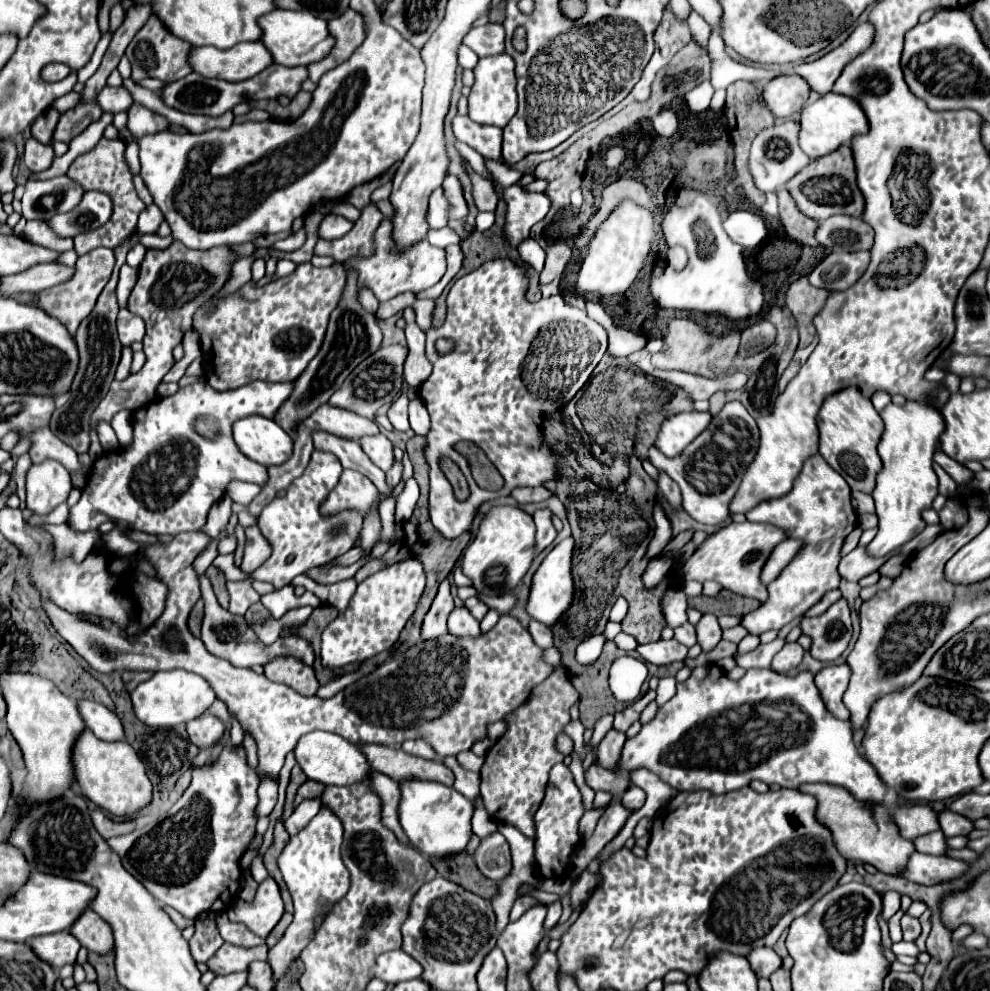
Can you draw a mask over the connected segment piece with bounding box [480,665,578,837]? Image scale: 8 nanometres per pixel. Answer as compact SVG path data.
M558 665L544 679L542 685L536 685L530 691L528 699L520 707L516 707L512 713L508 713L508 717L504 717L506 731L486 753L484 765L480 769L480 795L492 819L512 823L524 835L534 837L534 813L544 799L548 773L556 763L564 759L564 755L556 751L554 739L570 721L570 707L576 701L578 691L574 689L566 669Z

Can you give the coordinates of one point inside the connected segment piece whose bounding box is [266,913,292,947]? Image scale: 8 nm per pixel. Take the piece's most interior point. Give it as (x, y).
(276, 934)

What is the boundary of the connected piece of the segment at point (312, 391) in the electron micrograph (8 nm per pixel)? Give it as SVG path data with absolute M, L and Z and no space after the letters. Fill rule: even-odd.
M346 269L346 287L344 287L344 297L340 297L340 305L336 305L336 311L332 311L328 331L324 337L324 343L320 347L320 353L308 363L308 369L294 381L294 391L292 397L276 411L274 421L288 431L292 437L296 435L296 427L310 417L318 405L328 403L332 393L340 389L342 381L350 375L350 371L362 363L366 357L370 357L382 343L382 331L378 327L378 321L374 315L370 315L356 299L358 285L356 285L356 271Z

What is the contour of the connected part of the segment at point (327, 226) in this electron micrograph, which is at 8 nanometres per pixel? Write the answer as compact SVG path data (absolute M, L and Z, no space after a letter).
M330 213L330 215L326 215L326 217L322 219L322 223L320 223L320 227L318 227L318 237L320 237L320 239L328 239L328 241L340 239L340 237L344 237L344 235L352 229L352 225L354 225L354 223L350 223L348 219Z

